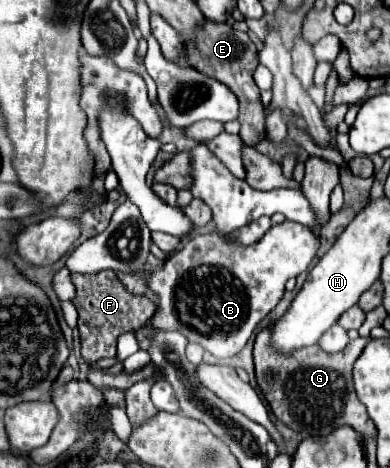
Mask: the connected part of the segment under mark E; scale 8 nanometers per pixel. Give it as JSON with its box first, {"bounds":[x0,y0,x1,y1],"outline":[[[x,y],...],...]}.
{"bounds":[182,20,264,146],"outline":[[[204,20],[196,26],[196,36],[190,42],[182,44],[186,62],[198,72],[226,84],[240,102],[240,136],[248,146],[258,144],[264,136],[264,106],[260,102],[260,90],[254,82],[254,70],[258,66],[258,50],[246,32],[240,32],[228,22],[212,22]]]}

